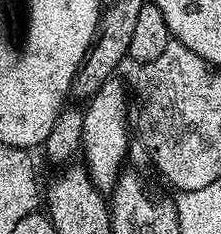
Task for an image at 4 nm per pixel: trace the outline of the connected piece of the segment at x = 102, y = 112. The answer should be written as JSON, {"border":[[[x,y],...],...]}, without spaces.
{"border":[[[112,79],[104,83],[96,93],[86,102],[87,107],[83,111],[84,131],[82,141],[82,152],[87,152],[87,161],[85,160],[85,168],[87,174],[93,179],[93,183],[100,191],[110,191],[115,187],[115,180],[119,178],[120,173],[124,172],[125,165],[123,161],[128,160],[127,146],[131,144],[132,134],[127,134],[127,125],[129,129],[129,117],[127,121],[127,93],[129,97],[129,89],[119,82],[119,79]]]}

